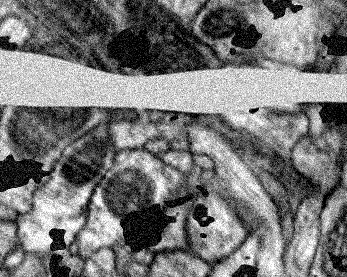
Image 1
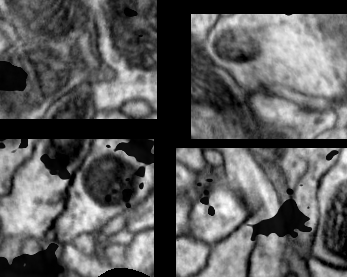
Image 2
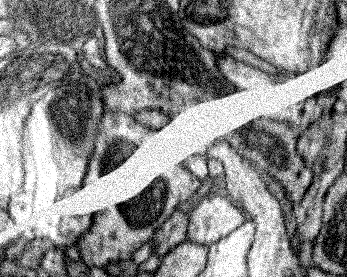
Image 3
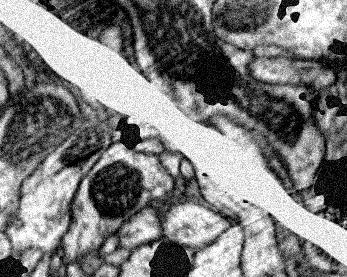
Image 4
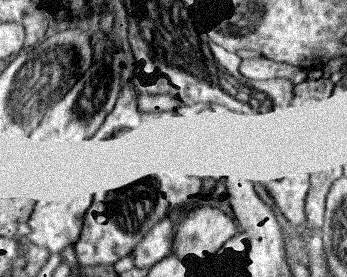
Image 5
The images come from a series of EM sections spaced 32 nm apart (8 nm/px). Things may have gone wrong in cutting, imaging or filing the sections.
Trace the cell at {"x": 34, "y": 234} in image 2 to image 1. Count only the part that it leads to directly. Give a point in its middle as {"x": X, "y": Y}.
{"x": 60, "y": 211}

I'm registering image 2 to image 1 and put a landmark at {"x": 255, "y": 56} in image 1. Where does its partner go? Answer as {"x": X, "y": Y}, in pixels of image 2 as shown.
{"x": 279, "y": 88}

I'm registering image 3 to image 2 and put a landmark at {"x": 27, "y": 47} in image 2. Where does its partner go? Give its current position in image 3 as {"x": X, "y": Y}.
{"x": 37, "y": 49}

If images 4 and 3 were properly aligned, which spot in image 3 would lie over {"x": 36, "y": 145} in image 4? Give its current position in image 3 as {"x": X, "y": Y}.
{"x": 24, "y": 89}

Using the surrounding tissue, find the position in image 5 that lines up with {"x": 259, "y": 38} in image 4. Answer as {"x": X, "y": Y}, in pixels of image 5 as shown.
{"x": 244, "y": 45}

